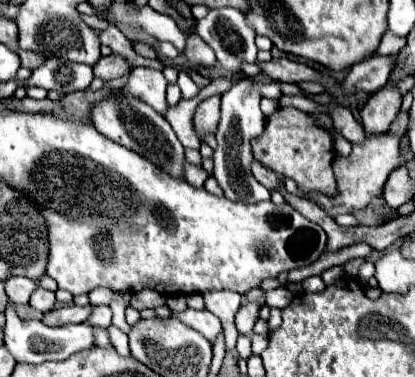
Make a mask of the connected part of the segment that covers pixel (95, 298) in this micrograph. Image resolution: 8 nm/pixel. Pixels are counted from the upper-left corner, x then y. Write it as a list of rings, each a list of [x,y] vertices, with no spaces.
[[[98,287],[88,297],[90,297],[90,305],[94,305],[94,307],[96,305],[110,305],[114,301],[114,291],[104,289],[104,287]]]

